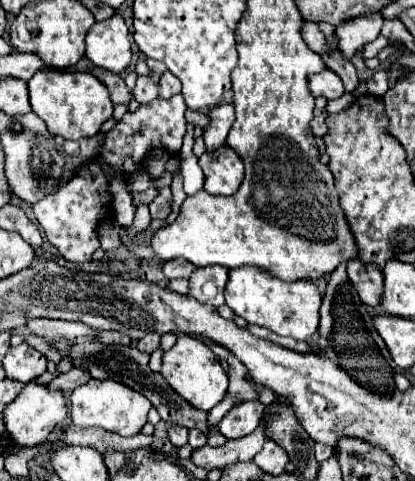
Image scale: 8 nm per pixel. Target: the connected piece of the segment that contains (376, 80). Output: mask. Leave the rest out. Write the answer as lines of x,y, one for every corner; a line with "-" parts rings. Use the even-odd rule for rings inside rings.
386,70
375,73
367,81
368,94
373,96
382,97
388,89
388,73

